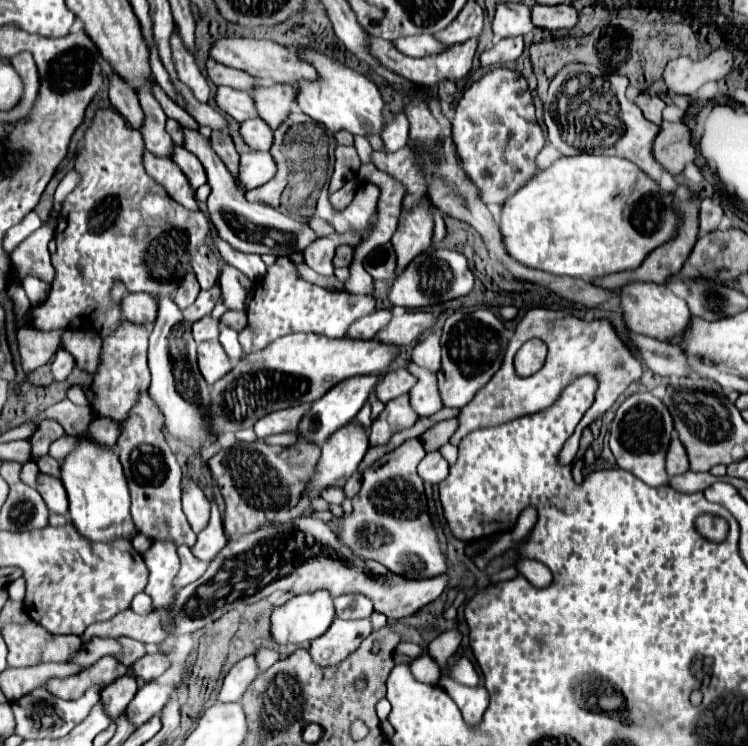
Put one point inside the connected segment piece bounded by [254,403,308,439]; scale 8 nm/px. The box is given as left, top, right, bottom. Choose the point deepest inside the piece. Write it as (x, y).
(286, 420)

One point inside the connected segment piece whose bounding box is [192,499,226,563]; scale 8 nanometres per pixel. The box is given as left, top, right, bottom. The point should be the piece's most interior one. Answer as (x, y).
(209, 542)

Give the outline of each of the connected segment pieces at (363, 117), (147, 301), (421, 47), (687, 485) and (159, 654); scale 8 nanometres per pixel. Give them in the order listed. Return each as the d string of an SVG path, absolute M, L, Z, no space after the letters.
M304 49L298 51L300 57L308 57L316 69L320 69L320 81L300 85L300 97L298 97L298 107L312 117L316 123L324 125L330 133L336 131L350 131L352 135L380 135L386 127L384 119L384 99L378 91L378 87L366 79L364 75L352 71L350 67L344 67L342 63L314 51L314 49Z
M128 293L122 299L122 315L130 323L152 327L158 317L158 301L150 293Z
M420 35L420 37L404 37L404 41L396 41L396 47L404 51L408 57L428 57L446 51L450 45L442 43L434 35Z
M682 473L670 479L670 487L684 491L684 493L692 493L692 491L704 491L706 487L710 487L716 481L716 477L712 473Z
M156 651L152 655L144 655L140 661L136 661L134 667L130 667L132 673L136 673L136 677L140 677L144 683L150 679L160 677L170 665L170 659L164 651Z

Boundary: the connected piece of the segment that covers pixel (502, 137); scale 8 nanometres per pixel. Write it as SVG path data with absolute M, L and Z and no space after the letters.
M494 69L472 83L458 101L452 139L462 167L480 189L482 201L486 205L502 205L536 173L534 159L546 141L534 115L526 79L512 69Z

